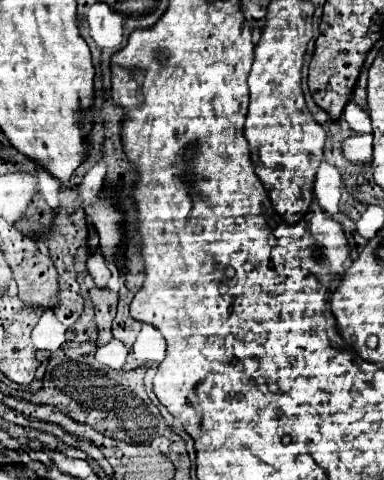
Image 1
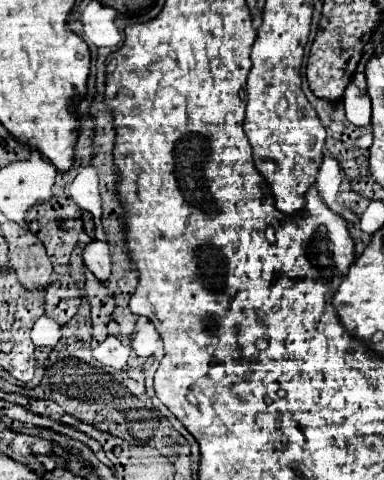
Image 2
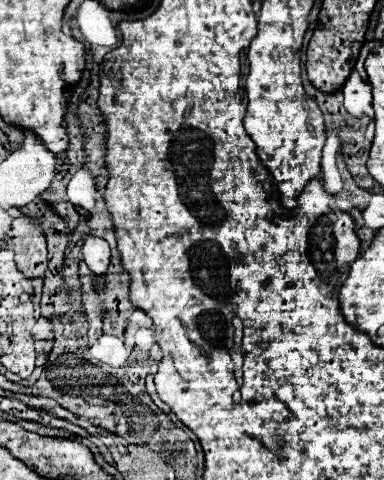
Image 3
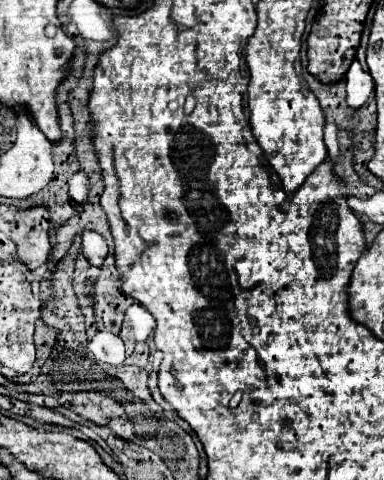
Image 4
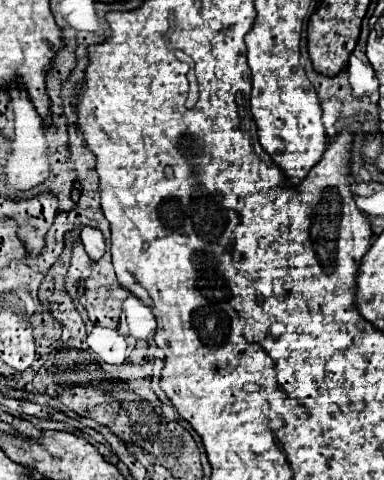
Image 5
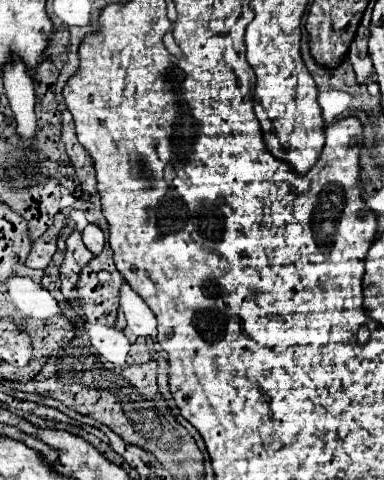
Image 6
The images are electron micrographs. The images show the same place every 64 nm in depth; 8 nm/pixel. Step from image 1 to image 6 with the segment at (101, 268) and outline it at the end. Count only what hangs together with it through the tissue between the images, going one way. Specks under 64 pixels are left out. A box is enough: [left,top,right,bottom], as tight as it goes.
[82,224,104,256]

